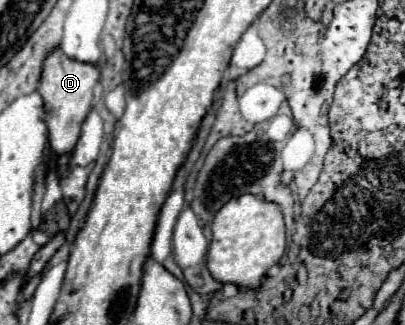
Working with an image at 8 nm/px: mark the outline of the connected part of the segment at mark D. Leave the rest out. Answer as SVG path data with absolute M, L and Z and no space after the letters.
M53 48L49 56L43 60L43 74L39 84L39 94L45 100L45 122L49 128L49 144L55 154L71 152L79 140L81 124L91 110L93 104L93 88L101 76L97 64L79 62L61 52L61 48Z

